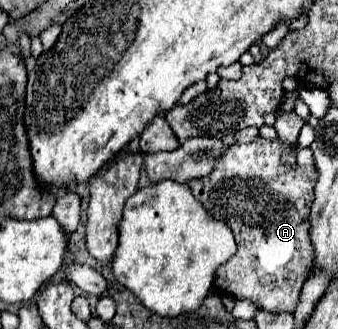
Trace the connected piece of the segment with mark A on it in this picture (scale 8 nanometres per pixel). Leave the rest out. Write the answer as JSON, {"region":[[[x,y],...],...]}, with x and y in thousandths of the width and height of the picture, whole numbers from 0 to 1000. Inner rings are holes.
{"region":[[[760,419],[737,438],[683,438],[618,535],[553,553],[612,644],[672,675],[695,711],[695,778],[636,827],[636,875],[654,894],[731,906],[796,948],[873,942],[891,869],[926,809],[914,632],[932,547],[938,523],[914,450],[885,450],[879,438],[849,450],[825,419]],[[843,456],[873,462],[873,505],[831,492]]]}

